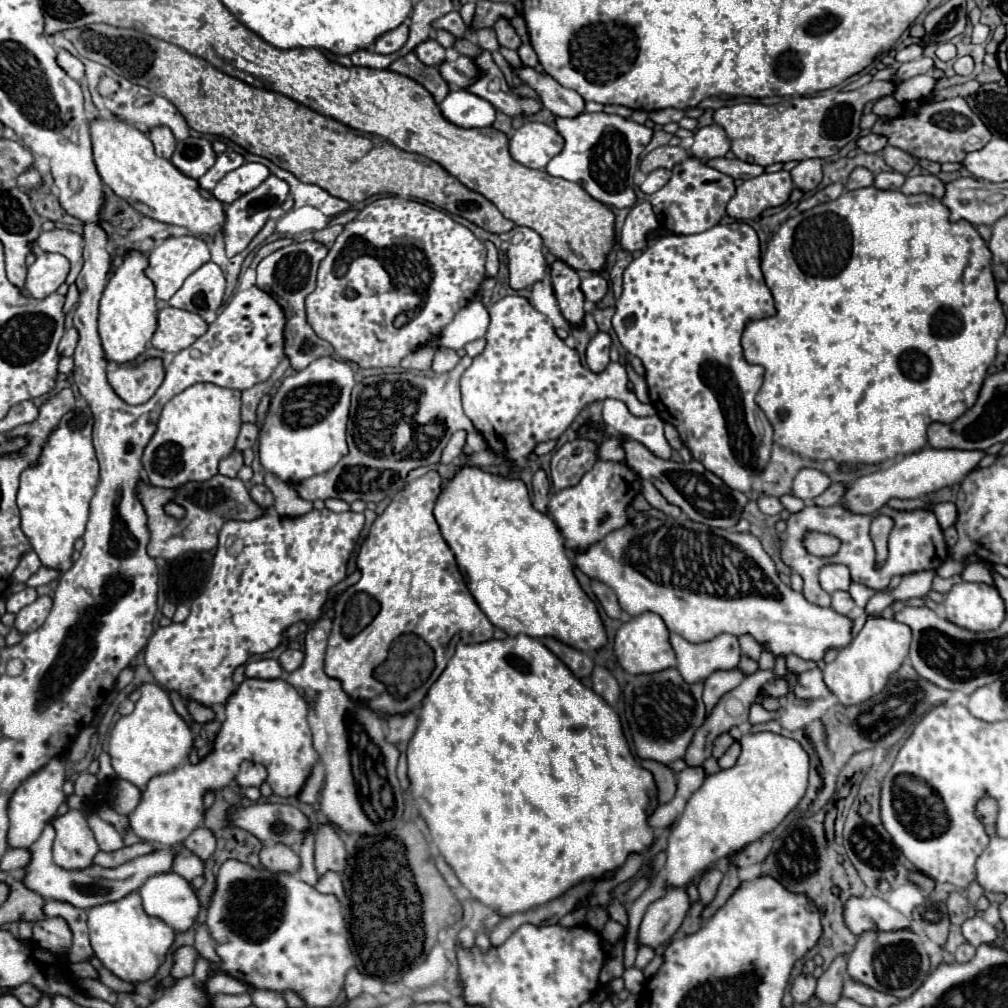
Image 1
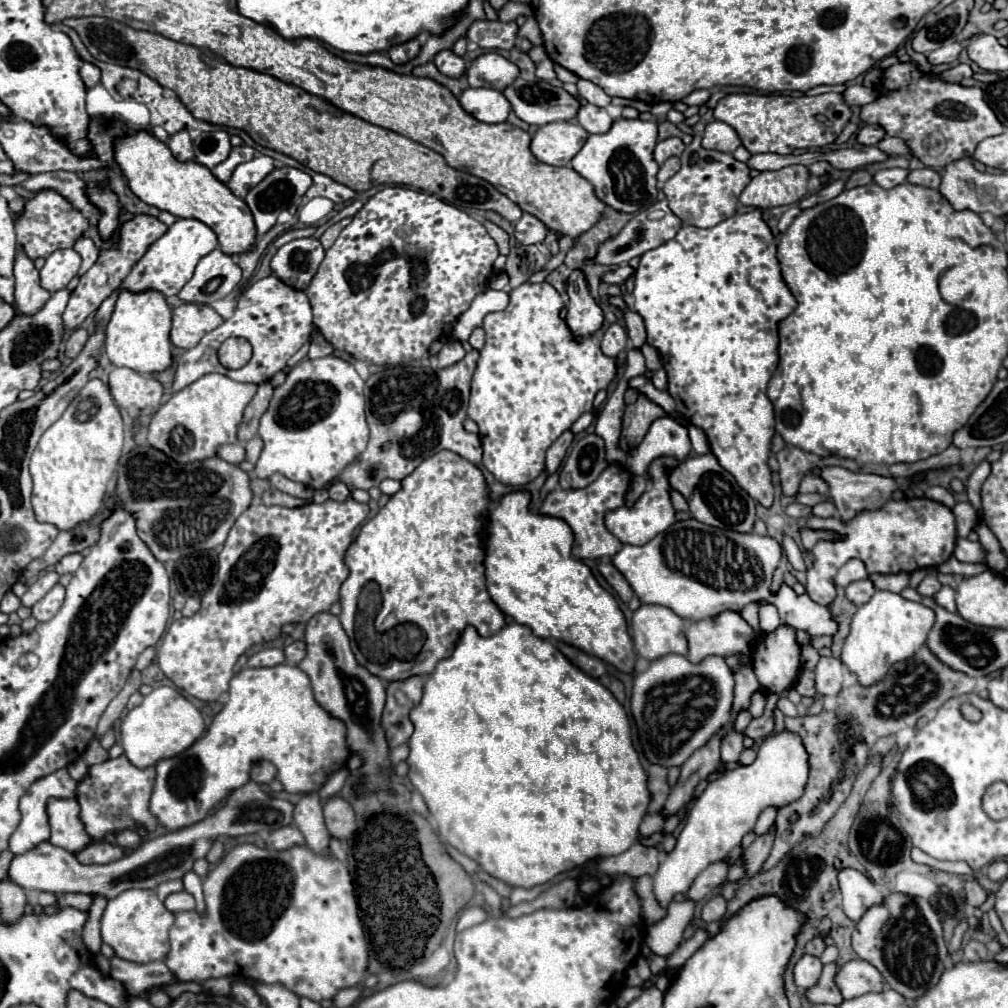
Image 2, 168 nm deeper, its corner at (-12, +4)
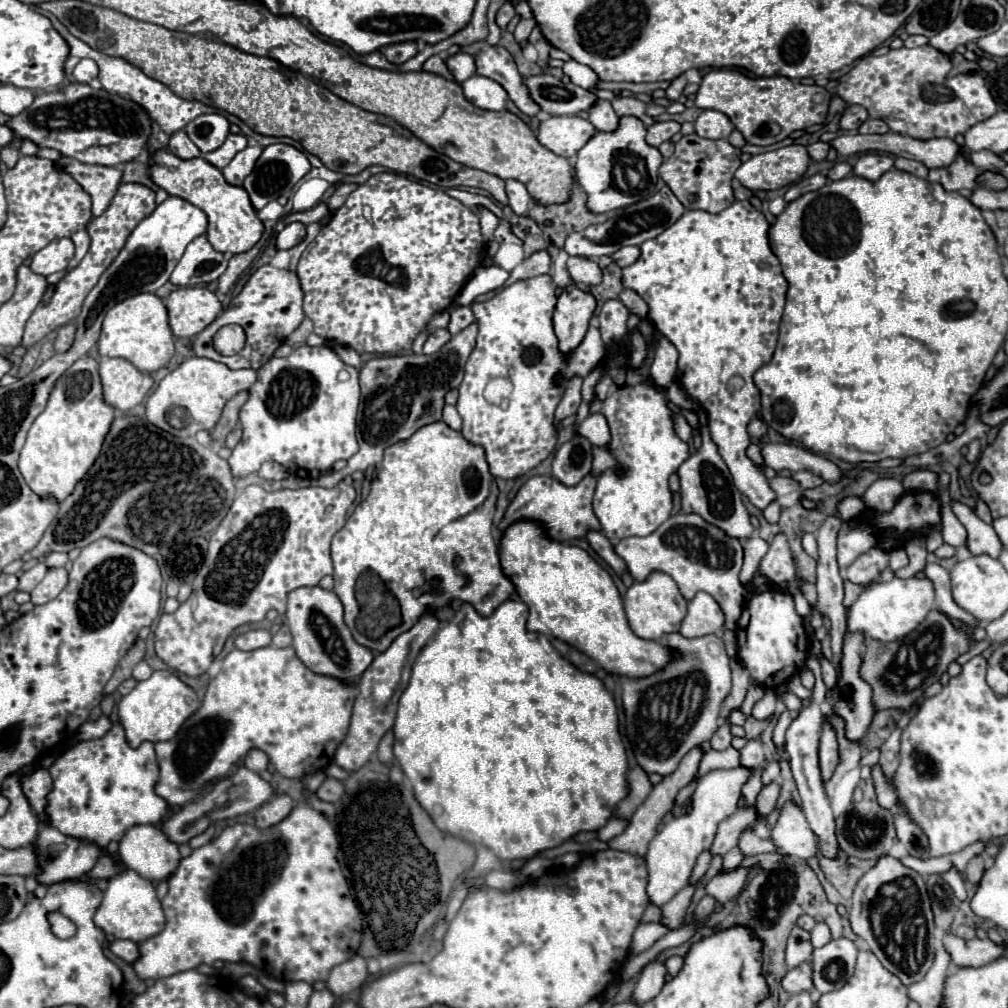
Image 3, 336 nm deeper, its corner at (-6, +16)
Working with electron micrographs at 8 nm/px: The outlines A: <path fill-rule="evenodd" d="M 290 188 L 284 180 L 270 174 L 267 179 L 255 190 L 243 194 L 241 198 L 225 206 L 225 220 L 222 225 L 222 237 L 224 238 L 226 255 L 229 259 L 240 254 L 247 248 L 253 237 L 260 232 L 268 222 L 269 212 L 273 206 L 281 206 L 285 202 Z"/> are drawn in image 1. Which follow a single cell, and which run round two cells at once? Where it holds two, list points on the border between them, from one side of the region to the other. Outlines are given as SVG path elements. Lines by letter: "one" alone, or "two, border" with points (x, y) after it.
A: one

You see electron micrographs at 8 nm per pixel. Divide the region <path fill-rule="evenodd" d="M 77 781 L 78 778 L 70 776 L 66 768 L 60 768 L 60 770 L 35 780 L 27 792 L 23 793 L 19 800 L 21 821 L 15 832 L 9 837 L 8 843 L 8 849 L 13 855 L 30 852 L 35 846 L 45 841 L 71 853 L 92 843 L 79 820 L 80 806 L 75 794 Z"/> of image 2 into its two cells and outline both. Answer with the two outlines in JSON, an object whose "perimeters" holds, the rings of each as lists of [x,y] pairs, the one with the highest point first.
{"perimeters":[[[[60,768],[51,774],[35,780],[27,792],[23,793],[19,800],[19,810],[21,813],[21,821],[15,832],[9,837],[8,849],[13,855],[25,854],[30,852],[35,846],[40,843],[48,841],[50,837],[50,829],[48,828],[48,816],[45,805],[48,797],[58,798],[73,798],[76,799],[76,784],[78,778],[69,775],[66,768]]],[[[48,797],[45,807],[50,829],[48,842],[53,846],[73,853],[92,843],[79,820],[80,806],[76,799]]]]}

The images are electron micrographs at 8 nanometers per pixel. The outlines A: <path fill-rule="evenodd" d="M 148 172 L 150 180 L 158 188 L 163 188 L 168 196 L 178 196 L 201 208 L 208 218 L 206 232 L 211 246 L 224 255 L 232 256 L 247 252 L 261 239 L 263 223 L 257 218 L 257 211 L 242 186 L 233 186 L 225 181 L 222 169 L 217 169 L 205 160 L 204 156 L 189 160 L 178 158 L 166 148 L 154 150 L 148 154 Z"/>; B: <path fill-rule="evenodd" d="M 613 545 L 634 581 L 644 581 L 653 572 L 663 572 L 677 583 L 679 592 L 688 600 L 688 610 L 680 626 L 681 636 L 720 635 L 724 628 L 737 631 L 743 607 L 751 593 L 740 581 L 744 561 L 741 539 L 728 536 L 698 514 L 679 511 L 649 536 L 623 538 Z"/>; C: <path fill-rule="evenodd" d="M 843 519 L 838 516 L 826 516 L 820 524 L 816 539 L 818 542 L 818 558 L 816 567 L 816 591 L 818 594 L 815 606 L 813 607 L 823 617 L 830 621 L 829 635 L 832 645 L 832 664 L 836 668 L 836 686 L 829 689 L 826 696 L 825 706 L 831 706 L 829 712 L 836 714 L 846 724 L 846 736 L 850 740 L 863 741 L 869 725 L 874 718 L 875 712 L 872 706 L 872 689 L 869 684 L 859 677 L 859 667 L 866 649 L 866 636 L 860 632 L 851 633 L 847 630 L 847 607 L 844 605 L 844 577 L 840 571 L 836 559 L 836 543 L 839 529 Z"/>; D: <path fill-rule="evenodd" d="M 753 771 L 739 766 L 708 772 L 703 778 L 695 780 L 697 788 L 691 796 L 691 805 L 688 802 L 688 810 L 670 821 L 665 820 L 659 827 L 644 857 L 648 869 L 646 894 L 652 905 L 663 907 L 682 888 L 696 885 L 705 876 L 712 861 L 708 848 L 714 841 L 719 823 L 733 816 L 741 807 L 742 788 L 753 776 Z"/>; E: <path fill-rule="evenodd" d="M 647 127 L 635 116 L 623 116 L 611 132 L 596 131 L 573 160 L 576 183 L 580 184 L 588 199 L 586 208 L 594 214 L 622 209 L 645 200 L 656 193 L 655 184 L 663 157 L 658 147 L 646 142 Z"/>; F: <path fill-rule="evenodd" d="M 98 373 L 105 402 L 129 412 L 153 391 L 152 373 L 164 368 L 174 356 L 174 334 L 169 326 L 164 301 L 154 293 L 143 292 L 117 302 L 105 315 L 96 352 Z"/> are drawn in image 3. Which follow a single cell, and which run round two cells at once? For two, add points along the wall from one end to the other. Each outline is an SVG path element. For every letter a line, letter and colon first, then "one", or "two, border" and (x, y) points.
A: one
B: two, border (688, 601), (699, 591), (708, 593), (717, 602), (724, 614), (724, 627)
C: two, border (847, 630), (842, 641), (841, 673), (837, 680)
D: two, border (707, 851), (705, 850), (695, 860), (687, 881), (688, 884)
E: one
F: two, border (99, 357), (124, 357), (142, 371), (150, 374)

